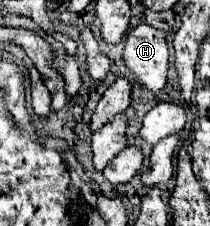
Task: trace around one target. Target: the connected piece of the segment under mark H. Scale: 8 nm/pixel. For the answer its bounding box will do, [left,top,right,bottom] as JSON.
[123,25,169,91]

